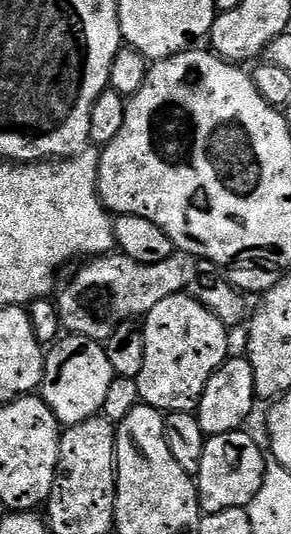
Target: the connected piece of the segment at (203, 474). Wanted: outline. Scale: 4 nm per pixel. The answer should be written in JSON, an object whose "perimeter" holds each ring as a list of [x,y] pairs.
{"perimeter":[[[240,428],[208,437],[205,452],[201,452],[201,468],[197,475],[199,508],[203,514],[225,512],[225,508],[246,508],[250,506],[253,496],[261,492],[268,459],[264,447],[262,450],[245,431]]]}

